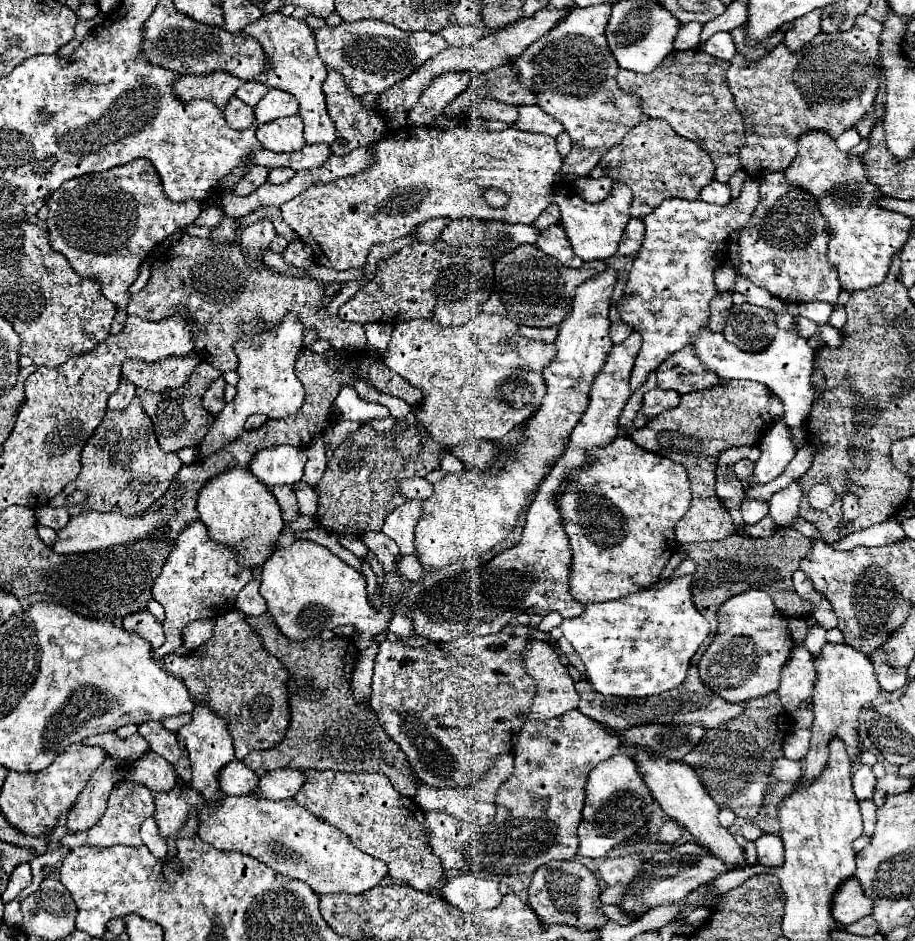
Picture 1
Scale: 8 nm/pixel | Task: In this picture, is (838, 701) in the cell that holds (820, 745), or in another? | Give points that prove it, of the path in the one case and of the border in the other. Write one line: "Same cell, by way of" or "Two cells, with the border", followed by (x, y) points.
Same cell, by way of (828, 723)

